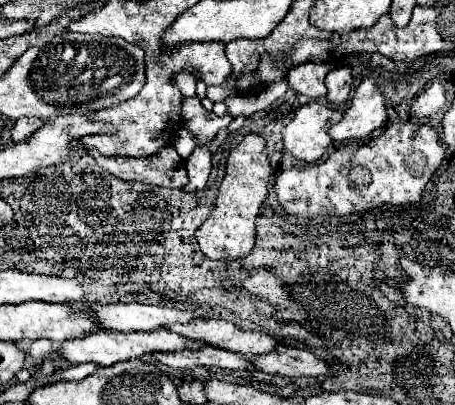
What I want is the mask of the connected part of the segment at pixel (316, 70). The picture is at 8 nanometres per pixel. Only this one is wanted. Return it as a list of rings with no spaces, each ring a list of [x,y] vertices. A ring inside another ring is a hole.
[[[300,64],[298,68],[292,68],[288,72],[288,84],[300,94],[306,94],[310,98],[326,96],[324,78],[332,70],[330,64]]]

